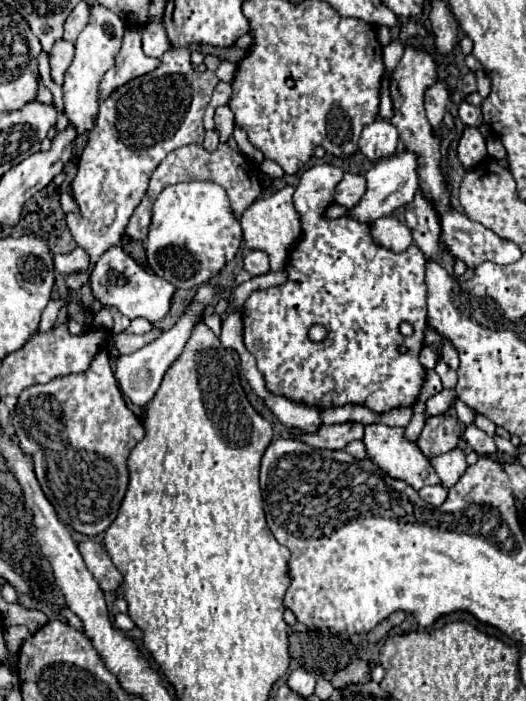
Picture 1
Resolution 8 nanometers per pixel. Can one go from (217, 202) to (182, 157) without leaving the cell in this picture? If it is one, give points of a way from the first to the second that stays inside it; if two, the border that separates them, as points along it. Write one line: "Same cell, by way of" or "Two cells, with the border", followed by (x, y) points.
Two cells, with the border (152, 207), (157, 196), (167, 186), (192, 181), (211, 181), (215, 182), (215, 184), (220, 184), (227, 191), (232, 211), (240, 219)

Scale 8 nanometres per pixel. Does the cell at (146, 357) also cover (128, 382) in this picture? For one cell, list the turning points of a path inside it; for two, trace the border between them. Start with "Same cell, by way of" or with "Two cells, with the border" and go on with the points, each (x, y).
Same cell, by way of (129, 366)

